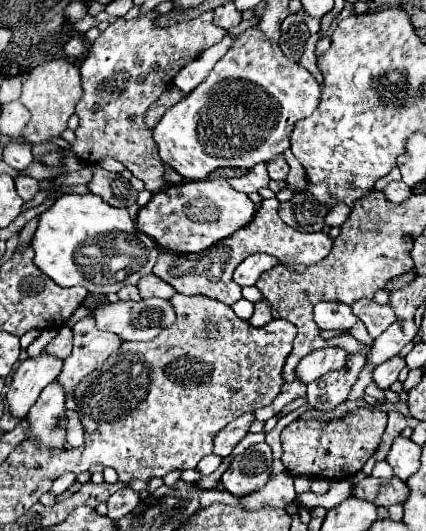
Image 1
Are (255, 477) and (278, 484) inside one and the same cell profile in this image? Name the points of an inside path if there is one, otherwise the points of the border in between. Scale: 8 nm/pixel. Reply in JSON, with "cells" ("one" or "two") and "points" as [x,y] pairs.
{"cells":"two","points":[[240,498],[257,489],[261,489],[272,475]]}

